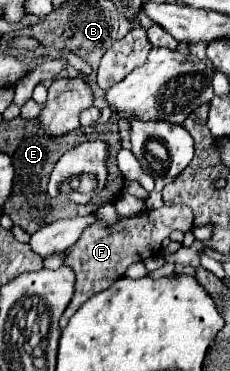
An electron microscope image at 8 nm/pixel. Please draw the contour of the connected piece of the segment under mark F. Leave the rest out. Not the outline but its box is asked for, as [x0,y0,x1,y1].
[59,202,193,328]

